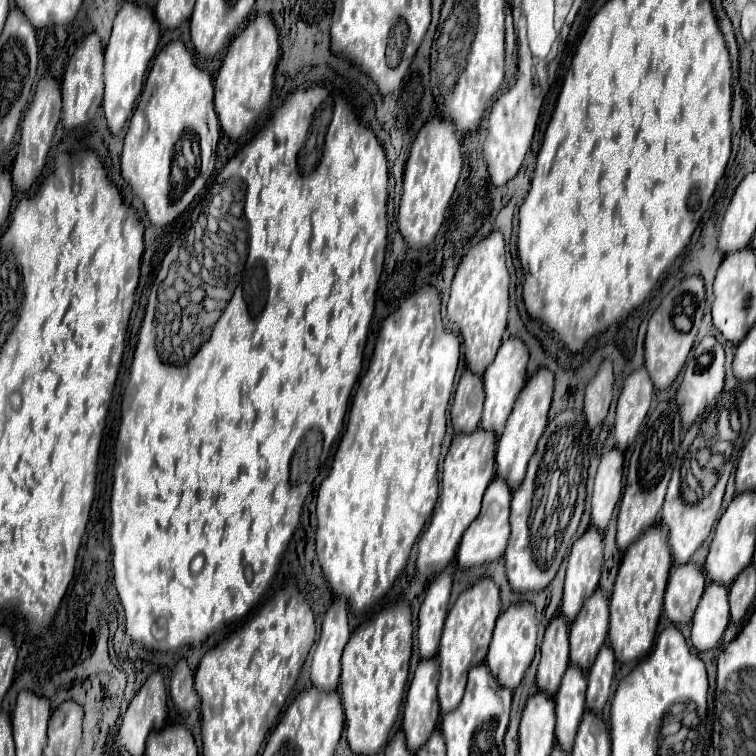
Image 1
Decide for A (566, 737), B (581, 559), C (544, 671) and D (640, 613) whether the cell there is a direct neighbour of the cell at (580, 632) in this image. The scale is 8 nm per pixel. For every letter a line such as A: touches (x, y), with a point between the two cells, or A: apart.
A: touches (578, 667)
B: touches (582, 605)
C: touches (568, 644)
D: touches (608, 618)

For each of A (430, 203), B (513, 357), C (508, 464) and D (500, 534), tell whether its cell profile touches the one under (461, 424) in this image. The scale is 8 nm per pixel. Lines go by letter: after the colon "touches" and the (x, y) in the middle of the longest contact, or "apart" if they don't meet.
A: apart
B: touches (483, 402)
C: apart
D: apart

